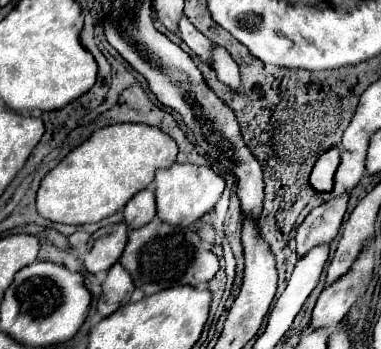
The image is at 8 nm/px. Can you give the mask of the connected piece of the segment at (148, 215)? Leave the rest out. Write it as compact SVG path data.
M144 188L138 192L124 208L124 220L128 228L140 228L148 224L156 216L156 202L154 202L154 190Z

